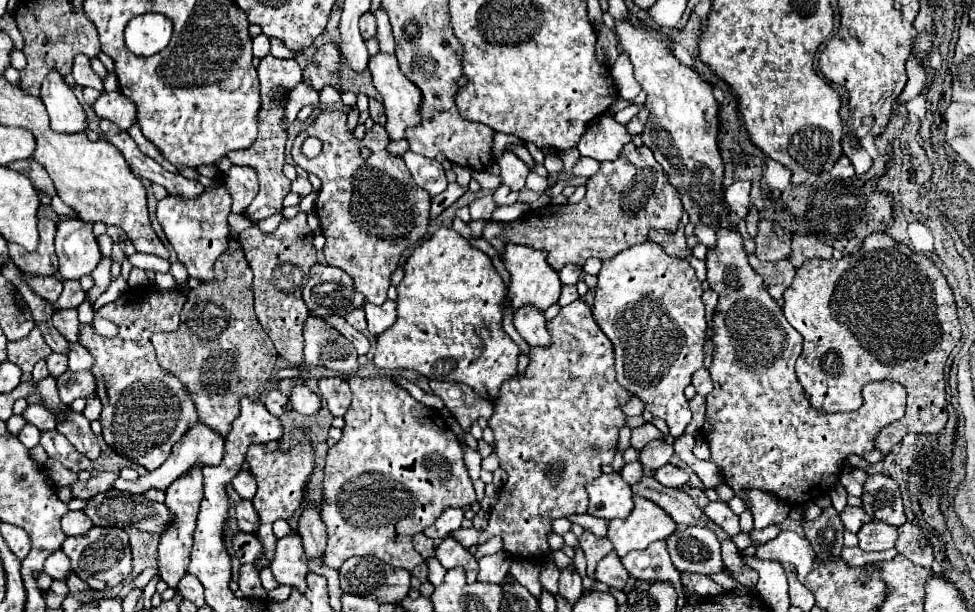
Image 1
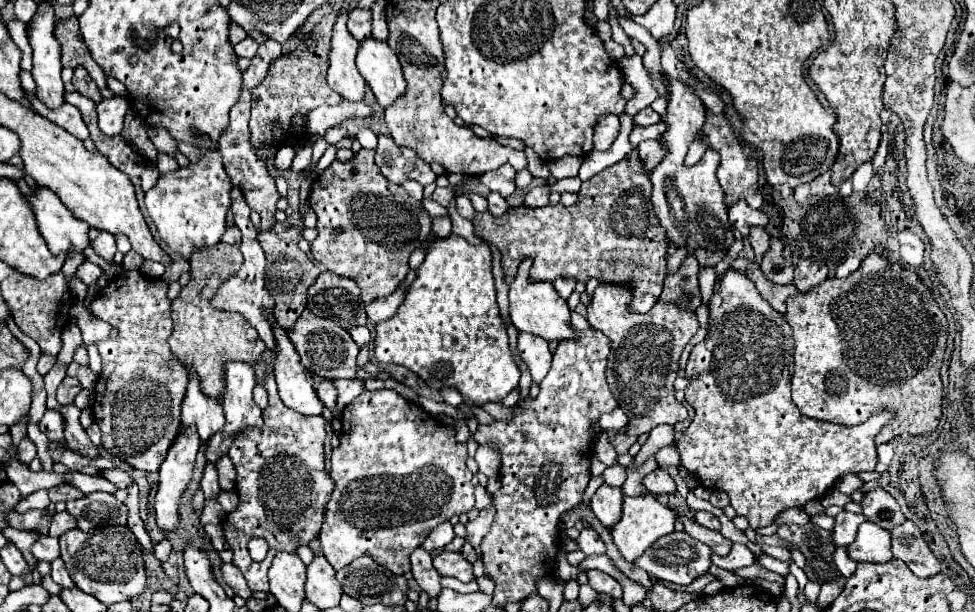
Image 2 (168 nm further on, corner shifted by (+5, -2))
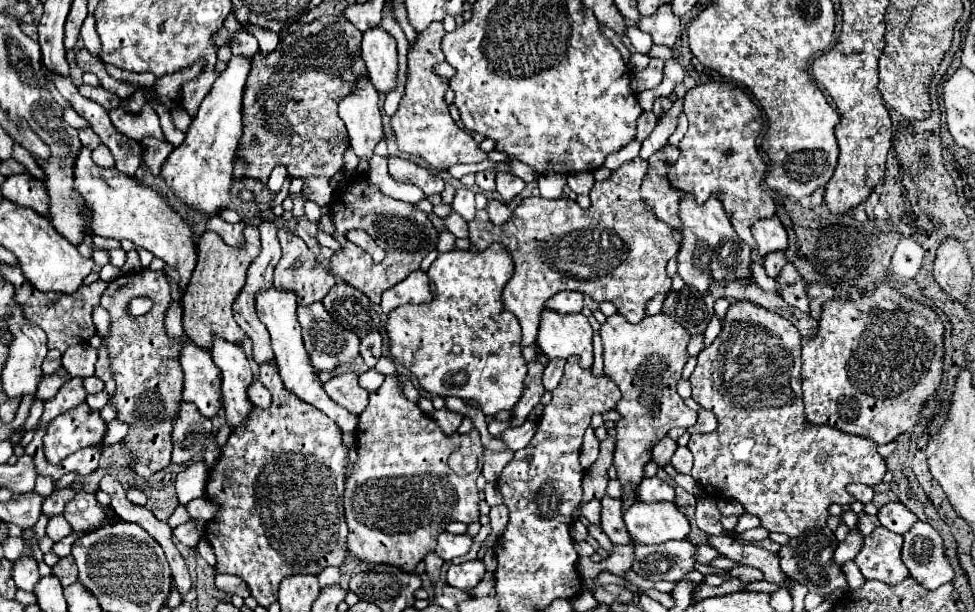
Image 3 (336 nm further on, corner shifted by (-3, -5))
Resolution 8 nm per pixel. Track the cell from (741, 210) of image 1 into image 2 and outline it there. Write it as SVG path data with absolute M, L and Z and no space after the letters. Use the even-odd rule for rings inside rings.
M738 201L732 209L728 209L730 223L742 233L744 239L750 235L750 227L766 227L768 225L768 215L760 209L748 207L744 201Z

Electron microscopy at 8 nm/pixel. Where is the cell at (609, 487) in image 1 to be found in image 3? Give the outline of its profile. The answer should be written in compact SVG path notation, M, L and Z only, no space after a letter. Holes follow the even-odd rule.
M602 498L602 530L612 540L612 544L630 544L630 536L624 524L622 500L620 498Z

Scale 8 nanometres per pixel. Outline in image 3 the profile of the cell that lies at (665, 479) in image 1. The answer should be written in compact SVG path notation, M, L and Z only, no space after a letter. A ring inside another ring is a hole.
M656 476L644 478L638 486L638 500L642 500L642 502L656 502L656 500L674 502L674 498L676 498L674 488Z

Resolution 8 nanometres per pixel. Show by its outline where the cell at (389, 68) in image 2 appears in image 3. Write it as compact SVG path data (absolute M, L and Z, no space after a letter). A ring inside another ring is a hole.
M372 28L364 32L362 38L362 60L366 62L368 78L376 86L378 92L386 94L398 86L398 50L396 50L396 40L384 30L384 28Z

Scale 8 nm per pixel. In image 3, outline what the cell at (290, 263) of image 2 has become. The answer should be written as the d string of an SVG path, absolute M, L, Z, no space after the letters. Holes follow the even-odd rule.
M280 228L278 230L278 240L282 244L282 258L274 270L274 286L280 290L290 290L296 294L298 304L300 306L308 306L314 304L318 300L324 298L324 294L336 284L334 274L330 270L326 270L322 264L316 262L316 256L312 254L312 250L306 246L306 242L296 236L290 228Z

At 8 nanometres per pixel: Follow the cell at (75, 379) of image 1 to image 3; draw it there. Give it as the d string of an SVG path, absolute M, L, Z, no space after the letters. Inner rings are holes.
M70 378L68 384L64 384L64 388L60 388L60 392L44 404L42 420L50 422L58 414L84 404L84 400L86 400L86 390L82 386L82 378Z

